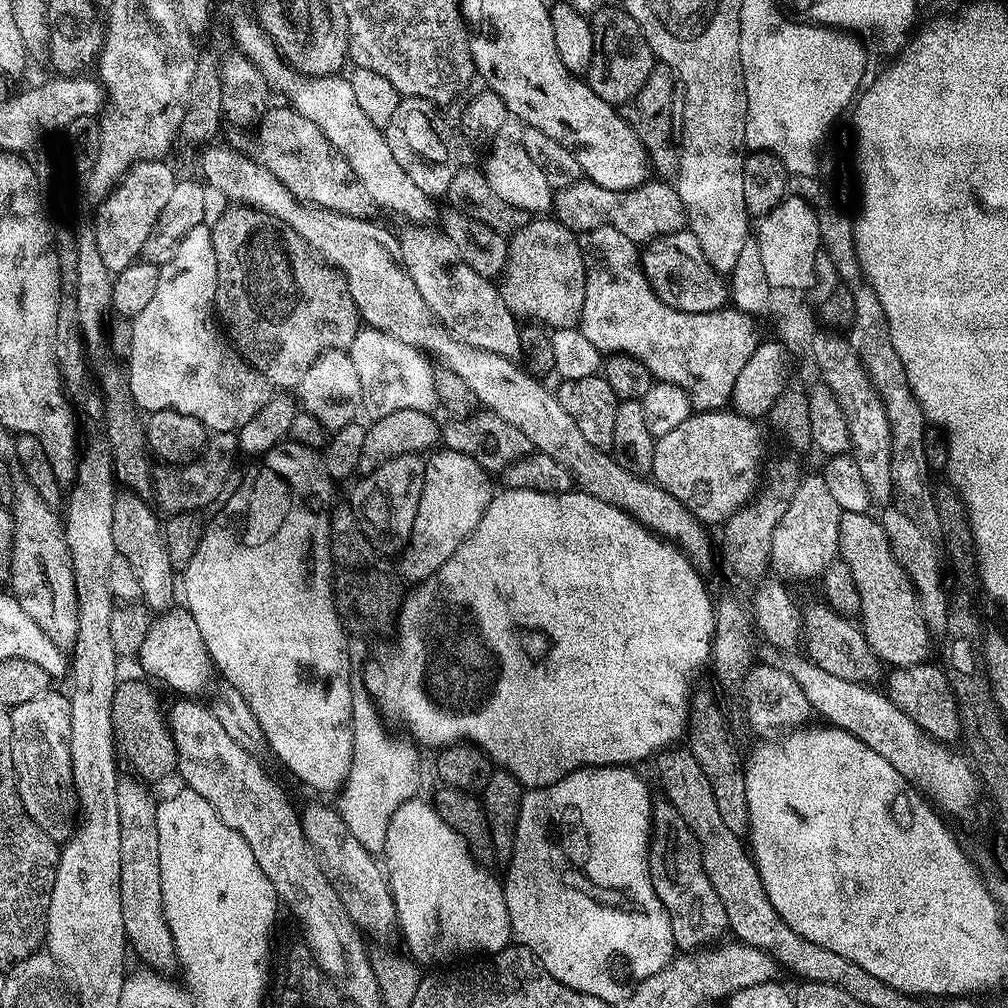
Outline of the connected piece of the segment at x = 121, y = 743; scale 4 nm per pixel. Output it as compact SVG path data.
M136 680L117 683L112 703L112 730L119 755L132 763L141 781L160 780L176 765L176 746L169 731L162 728L156 714L156 700L151 692Z

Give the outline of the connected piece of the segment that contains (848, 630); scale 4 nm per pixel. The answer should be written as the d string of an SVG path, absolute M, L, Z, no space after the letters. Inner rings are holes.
M824 604L805 607L802 615L804 617L802 646L808 650L807 659L811 663L826 670L826 674L844 678L846 682L856 682L867 686L877 683L875 680L879 678L882 671L881 662L874 654L874 650L870 650L863 631L849 617L840 615Z

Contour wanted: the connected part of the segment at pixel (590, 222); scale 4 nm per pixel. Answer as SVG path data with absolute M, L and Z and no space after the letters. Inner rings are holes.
M581 178L569 188L559 189L554 196L554 216L561 224L577 234L594 230L598 226L610 226L618 234L626 234L637 246L647 246L660 236L685 231L688 209L675 187L668 182L649 182L641 188L619 192L606 190L587 178Z

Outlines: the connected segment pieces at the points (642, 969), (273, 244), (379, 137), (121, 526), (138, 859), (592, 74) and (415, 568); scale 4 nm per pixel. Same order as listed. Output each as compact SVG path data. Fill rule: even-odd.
M632 766L579 768L566 774L566 778L562 778L550 786L525 791L518 814L512 859L506 864L508 873L502 876L506 910L510 914L510 926L515 943L519 947L530 950L536 961L555 980L570 986L570 990L598 998L609 1006L623 1005L624 1001L632 997L632 993L636 991L643 980L658 974L674 959L678 952L674 942L674 930L670 930L670 918L666 914L662 902L658 902L658 894L654 894L654 886L648 869L648 841L652 834L654 793L648 789L647 782L636 771L637 769Z
M232 206L228 211L218 218L216 224L211 225L212 241L214 242L214 258L218 258L218 282L216 283L216 294L214 297L214 312L226 333L227 339L233 348L248 361L252 367L257 368L264 377L272 383L276 390L296 390L302 382L302 374L310 370L310 366L323 352L328 352L331 348L347 349L357 332L362 328L360 311L356 308L354 298L348 289L348 283L344 281L337 271L329 270L319 259L314 258L304 239L281 225L278 218L274 218L265 212L259 212L257 208L247 206Z
M343 75L320 76L317 78L296 78L290 88L294 91L295 112L302 118L310 118L322 134L350 162L354 174L366 186L370 198L374 198L377 209L393 212L396 216L408 220L412 226L428 226L436 216L437 201L431 196L422 194L422 189L414 186L414 181L402 166L394 159L390 151L390 142L386 142L384 129L374 126L370 118L360 109L354 95L351 79Z
M125 495L117 499L114 506L114 546L116 555L126 558L130 566L134 566L134 578L138 580L140 600L149 610L167 610L173 607L172 595L177 595L178 584L172 581L174 569L168 561L168 555L164 549L164 537L156 516L144 504L138 504L133 495Z
M117 779L116 789L118 790L118 822L120 823L120 845L122 846L122 862L120 863L120 897L122 898L122 926L124 927L124 939L127 947L136 951L136 956L144 964L149 964L149 969L155 970L157 973L168 972L178 964L176 955L176 947L174 946L174 938L170 934L170 926L166 922L166 914L164 913L164 903L162 902L162 874L160 873L160 859L158 858L158 826L156 825L156 805L157 801L152 800L152 796L147 792L145 785L137 779L124 780Z
M621 7L600 8L591 13L594 34L594 58L586 73L586 82L602 98L602 102L613 106L624 106L634 96L634 88L646 86L646 78L657 66L652 48L646 48L641 39L642 30L637 31L632 24L632 16Z
M441 447L427 457L418 518L414 518L414 530L400 564L400 572L406 579L411 582L430 579L452 557L454 550L462 546L466 537L472 535L478 522L482 522L482 514L486 514L486 506L492 501L492 480L490 473L466 454Z

